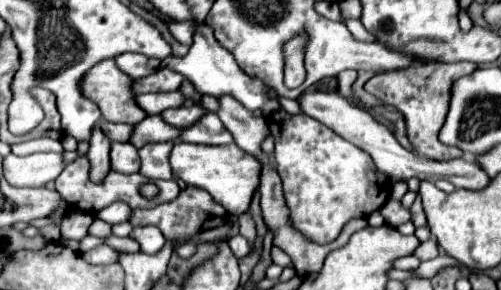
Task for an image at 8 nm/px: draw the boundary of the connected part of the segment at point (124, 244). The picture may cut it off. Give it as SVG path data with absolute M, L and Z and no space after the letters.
M108 236L104 238L104 244L122 250L122 252L138 252L136 250L136 242L132 242L132 238L118 238L118 236Z

